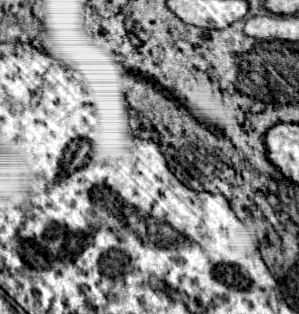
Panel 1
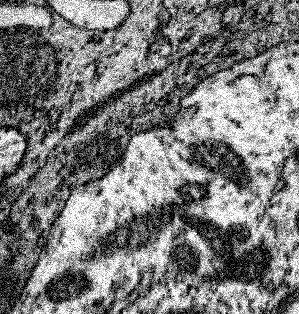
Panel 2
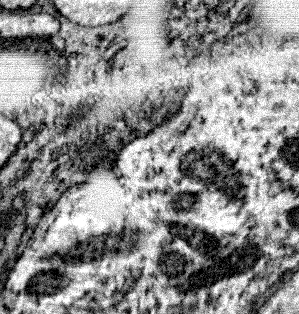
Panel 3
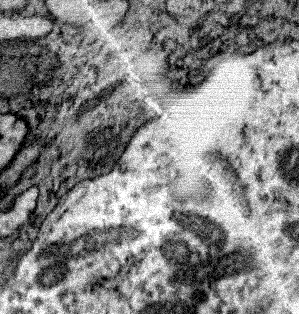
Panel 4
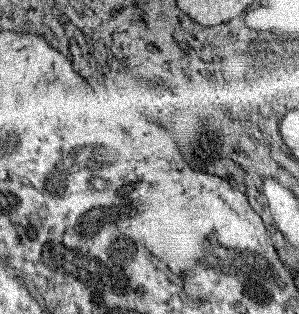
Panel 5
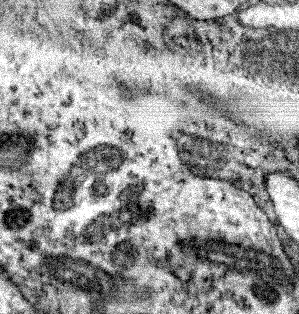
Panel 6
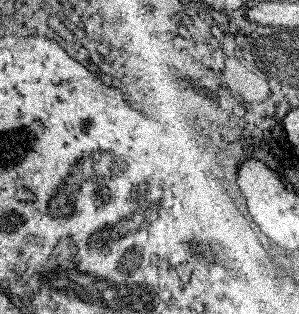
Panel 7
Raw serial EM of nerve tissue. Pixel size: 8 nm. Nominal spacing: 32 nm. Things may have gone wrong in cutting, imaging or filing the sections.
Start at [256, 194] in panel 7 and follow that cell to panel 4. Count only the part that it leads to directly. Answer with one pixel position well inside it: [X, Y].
[4, 222]

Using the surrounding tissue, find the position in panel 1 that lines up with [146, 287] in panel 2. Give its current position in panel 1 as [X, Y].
[159, 286]

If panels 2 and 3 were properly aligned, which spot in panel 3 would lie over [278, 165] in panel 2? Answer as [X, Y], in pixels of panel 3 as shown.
[268, 167]

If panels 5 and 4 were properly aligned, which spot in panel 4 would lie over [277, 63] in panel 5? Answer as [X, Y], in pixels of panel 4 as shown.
[16, 64]

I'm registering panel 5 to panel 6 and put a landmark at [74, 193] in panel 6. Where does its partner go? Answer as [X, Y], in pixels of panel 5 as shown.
[68, 184]

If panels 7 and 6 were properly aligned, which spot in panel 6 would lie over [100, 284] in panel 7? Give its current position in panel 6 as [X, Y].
[98, 273]

